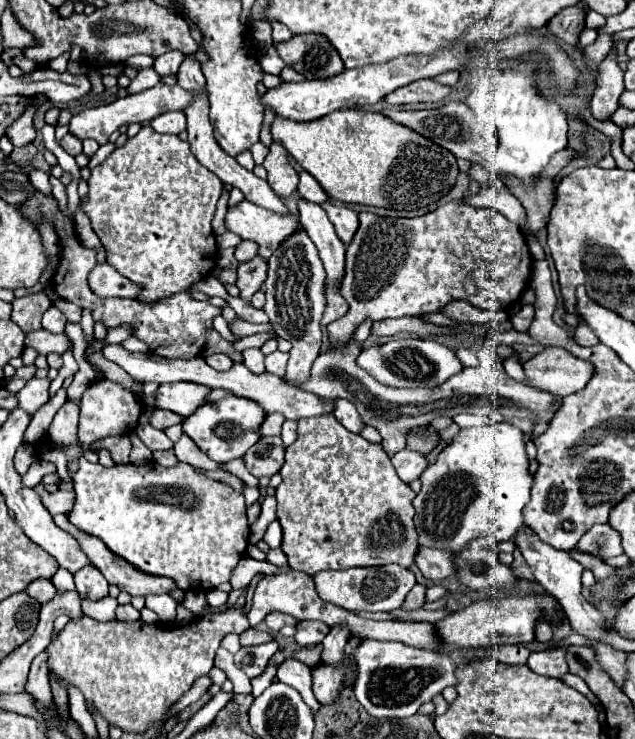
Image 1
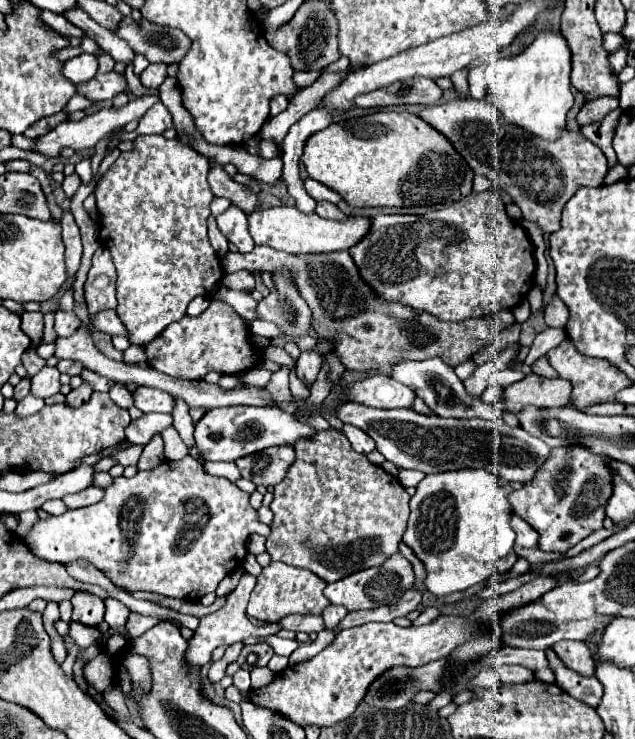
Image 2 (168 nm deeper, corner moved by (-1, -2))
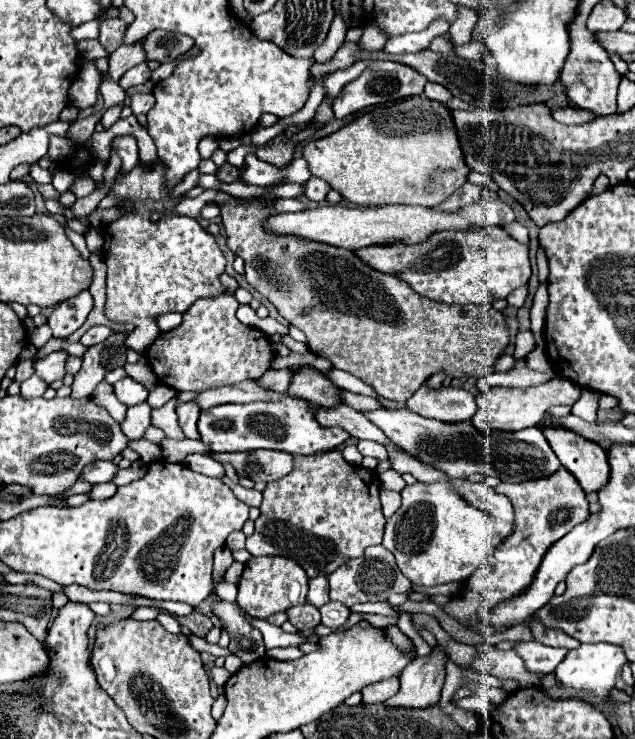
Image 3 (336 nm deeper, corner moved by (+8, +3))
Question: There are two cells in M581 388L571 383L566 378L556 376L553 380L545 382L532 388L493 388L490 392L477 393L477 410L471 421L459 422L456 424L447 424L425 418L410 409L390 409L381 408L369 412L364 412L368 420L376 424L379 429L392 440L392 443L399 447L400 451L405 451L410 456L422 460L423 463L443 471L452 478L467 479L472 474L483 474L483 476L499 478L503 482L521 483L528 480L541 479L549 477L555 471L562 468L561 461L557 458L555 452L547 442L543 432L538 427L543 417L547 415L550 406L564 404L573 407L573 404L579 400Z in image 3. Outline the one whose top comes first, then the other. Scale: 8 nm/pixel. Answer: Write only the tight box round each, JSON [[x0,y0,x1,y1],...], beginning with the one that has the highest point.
[[470,376,581,434],[364,408,562,483]]

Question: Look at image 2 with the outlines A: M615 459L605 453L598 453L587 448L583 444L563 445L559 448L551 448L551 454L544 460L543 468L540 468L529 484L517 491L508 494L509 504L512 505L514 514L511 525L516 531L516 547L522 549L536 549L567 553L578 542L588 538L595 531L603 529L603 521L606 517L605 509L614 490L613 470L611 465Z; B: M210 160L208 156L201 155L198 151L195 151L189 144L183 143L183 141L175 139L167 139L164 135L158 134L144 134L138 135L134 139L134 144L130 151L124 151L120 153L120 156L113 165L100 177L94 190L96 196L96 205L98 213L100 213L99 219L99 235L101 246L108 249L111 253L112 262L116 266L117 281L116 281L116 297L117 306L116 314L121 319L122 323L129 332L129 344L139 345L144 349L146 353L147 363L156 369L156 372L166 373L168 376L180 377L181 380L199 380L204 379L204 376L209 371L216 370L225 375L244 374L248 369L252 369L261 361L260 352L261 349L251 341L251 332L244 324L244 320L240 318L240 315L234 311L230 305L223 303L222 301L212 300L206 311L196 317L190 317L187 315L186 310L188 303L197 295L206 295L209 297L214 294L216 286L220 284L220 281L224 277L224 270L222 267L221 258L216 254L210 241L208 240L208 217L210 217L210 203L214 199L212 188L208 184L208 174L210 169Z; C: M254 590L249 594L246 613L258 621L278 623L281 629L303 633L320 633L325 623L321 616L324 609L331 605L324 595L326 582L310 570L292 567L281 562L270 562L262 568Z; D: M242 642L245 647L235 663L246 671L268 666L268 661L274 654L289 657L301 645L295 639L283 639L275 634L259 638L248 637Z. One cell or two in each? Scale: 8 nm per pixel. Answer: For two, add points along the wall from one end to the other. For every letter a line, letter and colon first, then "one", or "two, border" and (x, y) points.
A: two, border (514, 514), (525, 520), (538, 533), (539, 547)
B: two, border (186, 315), (184, 314), (177, 320), (174, 320), (152, 340), (141, 346)
C: two, border (320, 616), (318, 614), (293, 613), (276, 621)
D: two, border (245, 646), (265, 641), (274, 653)

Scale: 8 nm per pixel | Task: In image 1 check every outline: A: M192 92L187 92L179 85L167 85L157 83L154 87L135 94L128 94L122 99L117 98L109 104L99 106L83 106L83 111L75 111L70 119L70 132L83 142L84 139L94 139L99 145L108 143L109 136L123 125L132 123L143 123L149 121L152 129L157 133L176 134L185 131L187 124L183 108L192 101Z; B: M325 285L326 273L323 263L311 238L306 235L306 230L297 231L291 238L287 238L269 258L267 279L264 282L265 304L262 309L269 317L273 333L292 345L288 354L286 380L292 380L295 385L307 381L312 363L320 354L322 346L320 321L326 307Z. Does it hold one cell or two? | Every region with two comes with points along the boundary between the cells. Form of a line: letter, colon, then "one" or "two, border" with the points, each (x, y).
A: two, border (182, 112), (180, 110), (166, 110), (149, 121)
B: one

